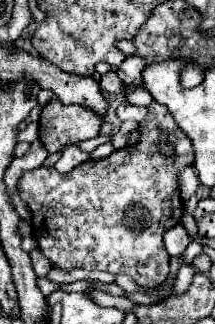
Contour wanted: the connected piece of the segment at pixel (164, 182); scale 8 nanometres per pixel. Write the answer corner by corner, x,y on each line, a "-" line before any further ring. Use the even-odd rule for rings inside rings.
153,101
147,109
149,113
141,123
141,135
135,145
117,149
109,157
99,161
85,161
67,175
45,165
21,175
17,191
33,213
33,237
37,239
39,251
55,267
65,271
93,267
99,271
109,271
113,275
123,273
143,289
155,289
167,281
171,257
163,247
163,233
181,221
183,207
179,197
177,171
193,163
193,149
189,137
179,129
171,113
161,103
-
161,141
169,141
177,149
177,155
163,157
157,147

